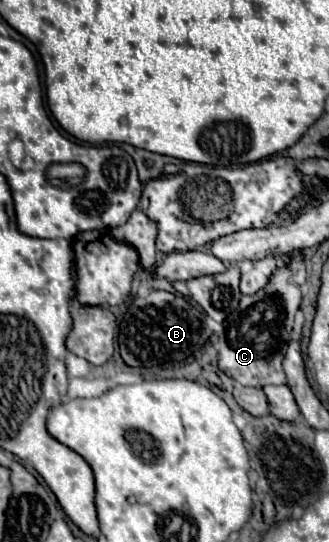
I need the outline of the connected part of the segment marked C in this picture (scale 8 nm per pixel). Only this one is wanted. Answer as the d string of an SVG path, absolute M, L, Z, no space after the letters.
M300 257L292 259L288 267L280 269L272 275L266 289L258 291L256 295L242 297L240 305L234 313L230 313L224 321L224 333L218 341L220 351L220 369L236 379L238 383L246 387L258 387L264 385L284 385L286 375L282 369L282 359L288 349L288 341L292 337L294 317L302 301L300 285L306 281L304 261Z

